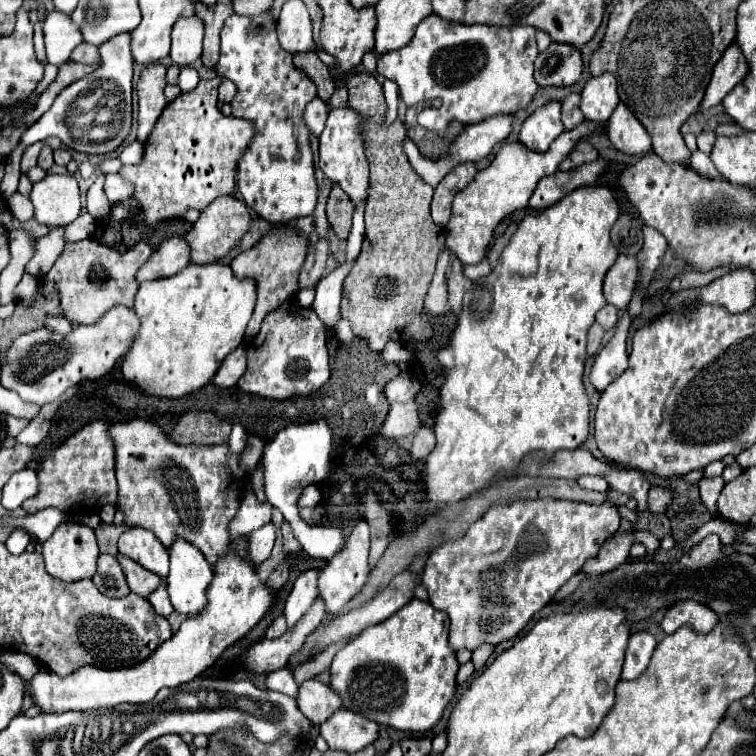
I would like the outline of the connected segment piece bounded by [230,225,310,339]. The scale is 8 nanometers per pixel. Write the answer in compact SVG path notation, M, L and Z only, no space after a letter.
M290 225L278 227L278 229L268 231L254 247L242 251L230 263L236 277L254 277L256 285L258 285L258 303L256 303L254 315L248 323L246 339L252 339L260 331L260 323L270 311L274 311L278 305L288 301L288 297L292 297L298 291L298 277L300 277L300 269L302 269L306 253L308 253L308 245L310 243L306 241L306 233L298 233L298 229L294 229Z

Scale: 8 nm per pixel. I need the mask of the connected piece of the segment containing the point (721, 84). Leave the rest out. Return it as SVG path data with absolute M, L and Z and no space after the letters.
M732 43L732 45L724 51L722 59L720 59L720 61L716 63L716 67L714 67L714 73L712 73L710 85L708 85L708 89L706 89L706 97L704 97L704 101L702 101L700 111L718 105L718 103L726 97L726 93L732 89L732 85L738 83L740 77L746 75L746 73L748 73L746 59L742 57L742 51L738 49L738 45Z

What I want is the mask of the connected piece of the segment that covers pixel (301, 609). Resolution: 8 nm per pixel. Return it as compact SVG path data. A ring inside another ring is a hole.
M312 569L312 571L304 571L288 599L286 599L286 605L284 605L284 617L286 617L286 623L288 623L288 629L292 629L310 609L310 605L314 605L316 597L318 597L318 591L316 591L316 579L318 579L318 571Z

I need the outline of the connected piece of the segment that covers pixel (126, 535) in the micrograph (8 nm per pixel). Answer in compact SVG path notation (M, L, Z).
M144 527L126 529L118 539L118 553L130 557L156 575L166 577L168 573L168 549L158 541L152 531Z

